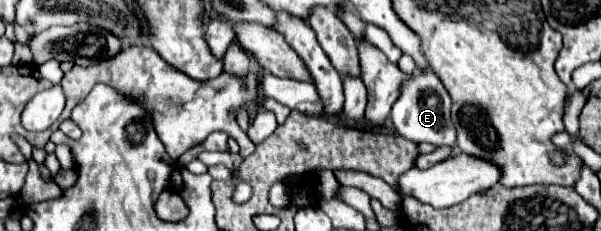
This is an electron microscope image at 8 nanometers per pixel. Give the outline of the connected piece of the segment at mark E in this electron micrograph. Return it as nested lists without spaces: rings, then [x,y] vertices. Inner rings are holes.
[[[415,71],[415,75],[403,85],[401,95],[393,105],[391,121],[395,131],[409,141],[415,143],[425,141],[435,147],[445,147],[445,145],[453,149],[457,147],[457,131],[453,129],[453,121],[451,121],[451,97],[443,89],[443,83],[433,71],[427,73]]]

